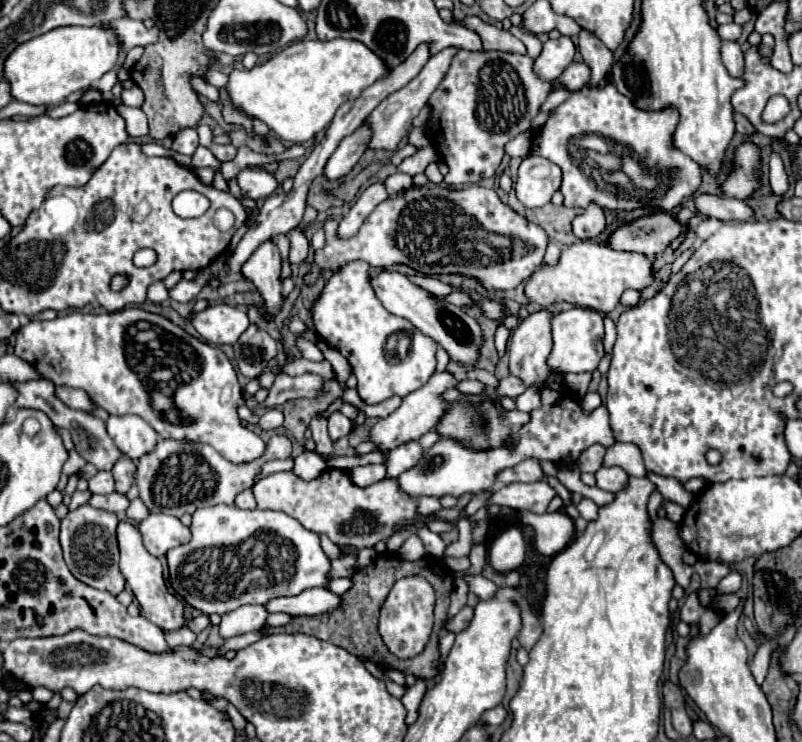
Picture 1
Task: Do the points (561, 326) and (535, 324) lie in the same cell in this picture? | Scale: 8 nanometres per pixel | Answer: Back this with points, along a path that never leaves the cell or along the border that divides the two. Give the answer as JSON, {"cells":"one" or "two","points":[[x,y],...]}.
{"cells":"two","points":[[552,373],[548,369],[547,360],[549,352],[552,351],[553,345],[551,329],[549,326],[549,320],[552,320],[553,315]]}

